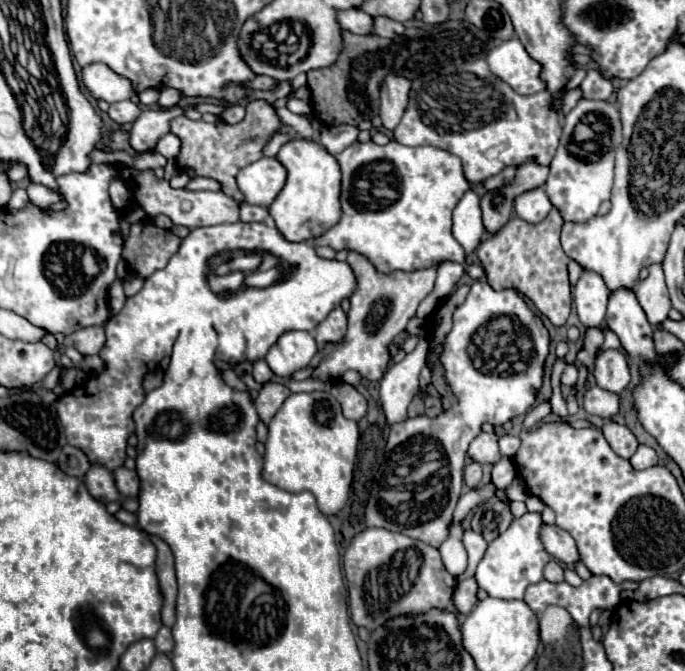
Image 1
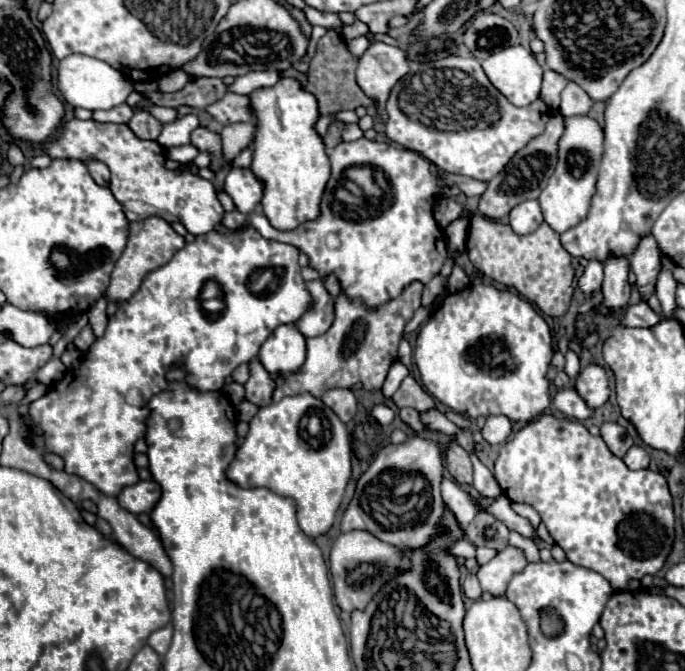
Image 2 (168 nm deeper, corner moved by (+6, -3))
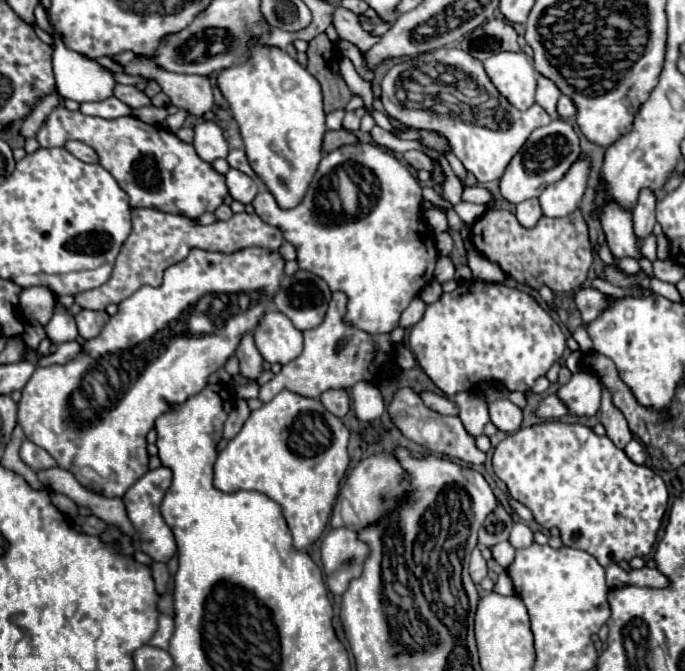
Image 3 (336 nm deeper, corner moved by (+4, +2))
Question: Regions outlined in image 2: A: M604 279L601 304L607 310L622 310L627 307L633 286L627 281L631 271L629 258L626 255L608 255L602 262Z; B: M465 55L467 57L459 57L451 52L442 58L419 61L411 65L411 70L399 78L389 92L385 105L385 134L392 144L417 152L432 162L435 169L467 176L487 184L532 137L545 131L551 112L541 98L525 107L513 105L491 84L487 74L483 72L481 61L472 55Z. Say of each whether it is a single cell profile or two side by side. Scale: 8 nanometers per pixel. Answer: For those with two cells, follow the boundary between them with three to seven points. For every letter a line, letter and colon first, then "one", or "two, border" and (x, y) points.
A: one
B: one

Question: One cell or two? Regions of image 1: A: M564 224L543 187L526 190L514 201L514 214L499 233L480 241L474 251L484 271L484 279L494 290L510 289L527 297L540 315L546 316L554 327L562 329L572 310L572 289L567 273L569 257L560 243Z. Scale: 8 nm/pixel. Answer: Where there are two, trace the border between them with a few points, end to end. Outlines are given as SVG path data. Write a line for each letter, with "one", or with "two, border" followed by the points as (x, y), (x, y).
A: two, border (553, 206), (544, 218), (537, 223), (528, 222), (514, 214)

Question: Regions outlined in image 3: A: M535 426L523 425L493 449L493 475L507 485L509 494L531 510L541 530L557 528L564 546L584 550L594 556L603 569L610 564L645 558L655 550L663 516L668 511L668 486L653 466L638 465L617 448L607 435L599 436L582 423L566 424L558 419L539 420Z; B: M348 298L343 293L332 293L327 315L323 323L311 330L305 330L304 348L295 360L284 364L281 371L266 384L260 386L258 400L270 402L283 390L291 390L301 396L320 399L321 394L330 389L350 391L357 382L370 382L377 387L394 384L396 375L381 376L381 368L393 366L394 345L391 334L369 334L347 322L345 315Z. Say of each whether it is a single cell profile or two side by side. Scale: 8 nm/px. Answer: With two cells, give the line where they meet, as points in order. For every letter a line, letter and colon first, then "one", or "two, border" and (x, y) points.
A: one
B: one

